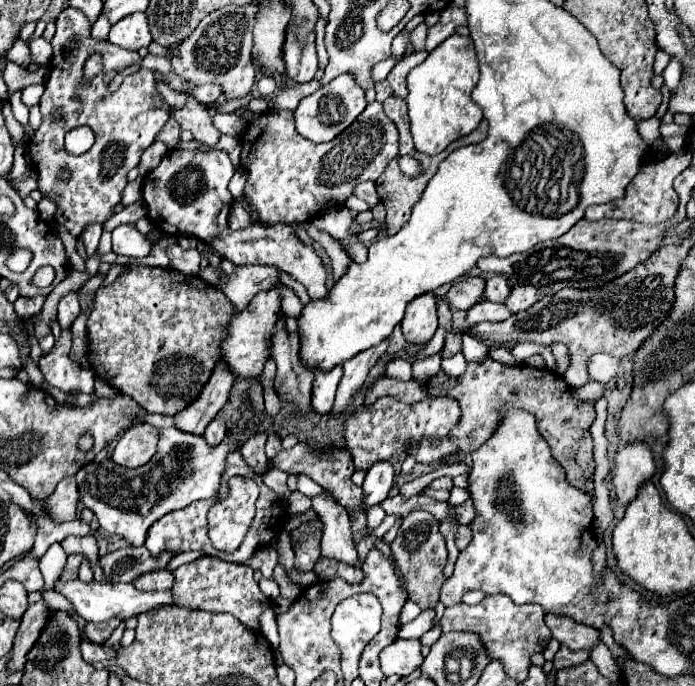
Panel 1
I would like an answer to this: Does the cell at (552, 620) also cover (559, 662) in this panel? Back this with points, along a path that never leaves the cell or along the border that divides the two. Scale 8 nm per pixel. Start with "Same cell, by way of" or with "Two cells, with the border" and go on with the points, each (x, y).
Two cells, with the border (561, 645), (568, 646), (570, 650), (590, 651)

